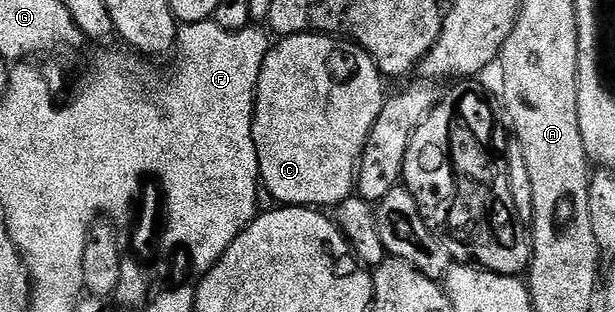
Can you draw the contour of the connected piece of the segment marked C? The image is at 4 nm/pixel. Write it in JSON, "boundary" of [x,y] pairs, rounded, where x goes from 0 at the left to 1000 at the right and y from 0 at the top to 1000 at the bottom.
{"boundary":[[[476,106],[454,122],[455,131],[441,147],[426,202],[426,228],[420,240],[420,279],[416,282],[416,353],[410,362],[410,429],[413,433],[413,471],[420,484],[420,535],[423,538],[423,574],[433,619],[444,631],[444,647],[463,657],[491,657],[496,663],[545,663],[554,657],[564,631],[574,628],[582,593],[582,532],[585,500],[595,465],[595,446],[615,394],[615,369],[621,369],[621,343],[628,321],[624,298],[626,250],[618,218],[602,189],[595,160],[584,144],[550,119],[524,106]]]}

